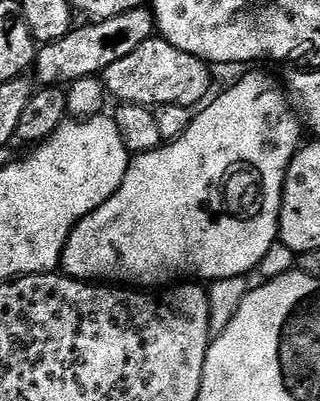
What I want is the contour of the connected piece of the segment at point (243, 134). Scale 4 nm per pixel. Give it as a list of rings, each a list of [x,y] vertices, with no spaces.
[[[248,74],[245,78],[238,79],[225,94],[214,98],[199,111],[201,114],[197,113],[193,117],[190,128],[186,128],[186,132],[182,132],[178,140],[161,145],[160,149],[154,152],[135,155],[129,161],[128,171],[118,192],[74,227],[66,240],[64,251],[60,254],[59,269],[67,277],[93,284],[119,284],[124,288],[164,288],[177,280],[199,280],[201,283],[211,284],[223,278],[242,278],[251,275],[251,270],[271,252],[272,245],[277,245],[280,237],[280,205],[286,172],[302,145],[301,119],[287,93],[282,89],[281,83],[279,86],[268,74]]]

